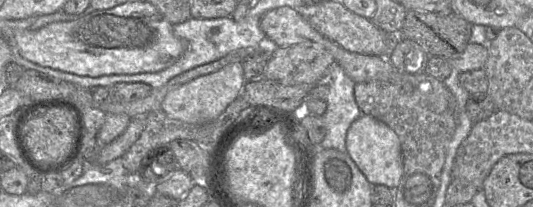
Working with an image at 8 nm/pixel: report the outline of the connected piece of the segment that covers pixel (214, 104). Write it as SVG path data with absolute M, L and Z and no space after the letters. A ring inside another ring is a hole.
M242 62L230 63L218 71L199 76L170 90L161 109L171 118L192 125L202 125L217 119L243 92L246 78Z

